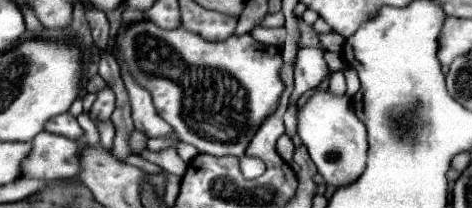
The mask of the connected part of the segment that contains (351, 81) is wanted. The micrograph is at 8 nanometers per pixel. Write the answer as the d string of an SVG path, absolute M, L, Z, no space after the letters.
M346 67L344 68L344 75L347 85L346 94L352 98L360 89L360 80L357 71L352 67Z

